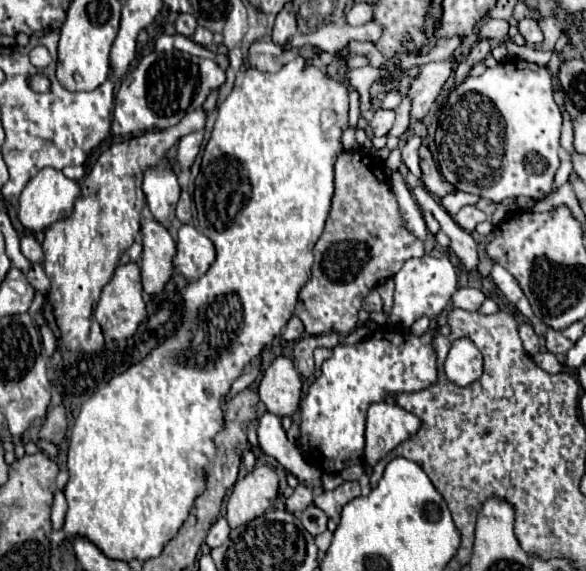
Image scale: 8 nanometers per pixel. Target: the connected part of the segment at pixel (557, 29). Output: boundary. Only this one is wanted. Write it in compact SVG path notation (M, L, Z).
M542 18L540 20L540 28L544 32L544 42L540 46L542 52L552 52L554 50L554 44L560 36L562 30L568 30L570 28L570 22L568 20L560 20L560 18Z

